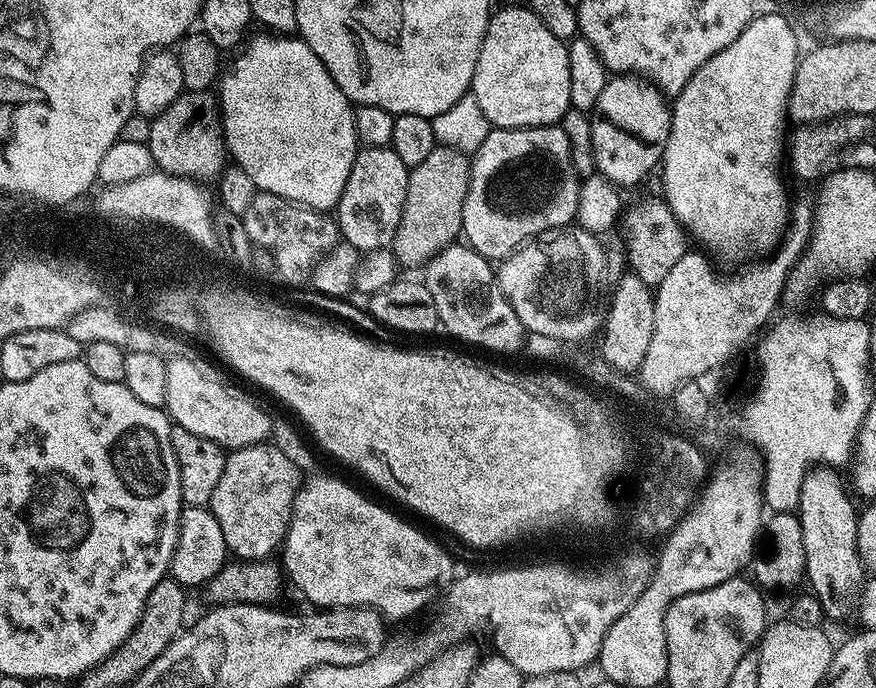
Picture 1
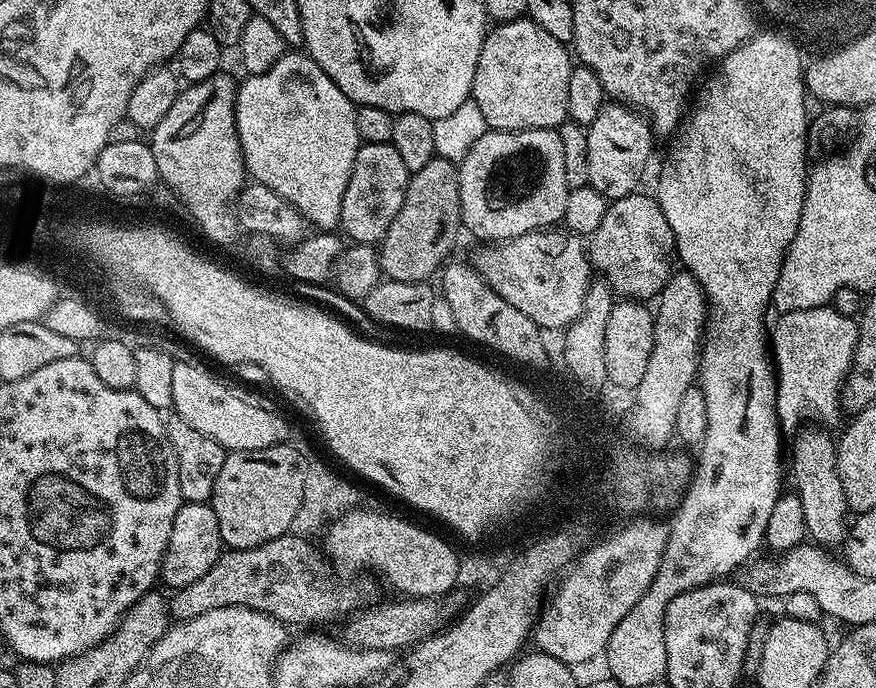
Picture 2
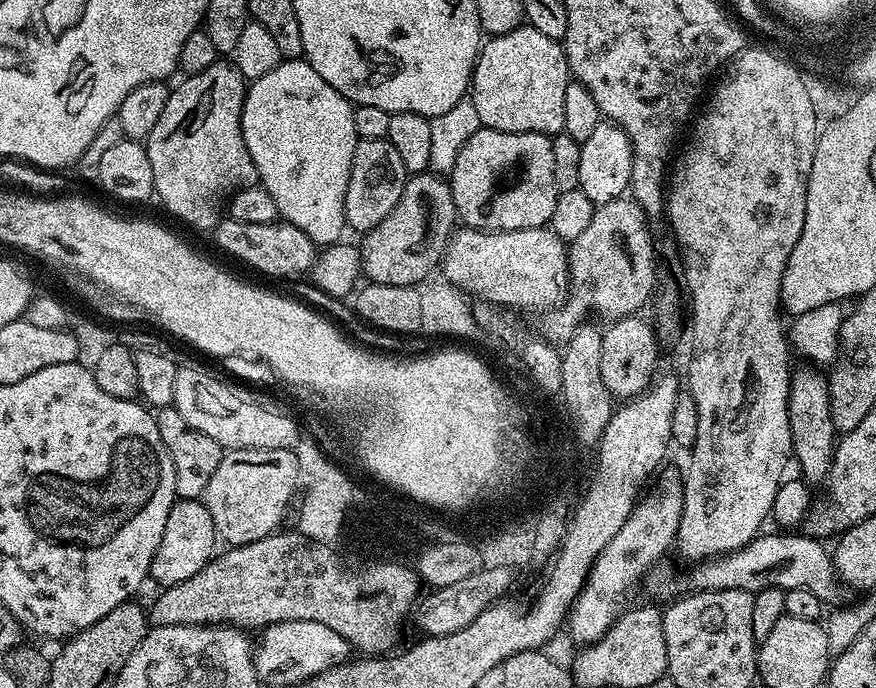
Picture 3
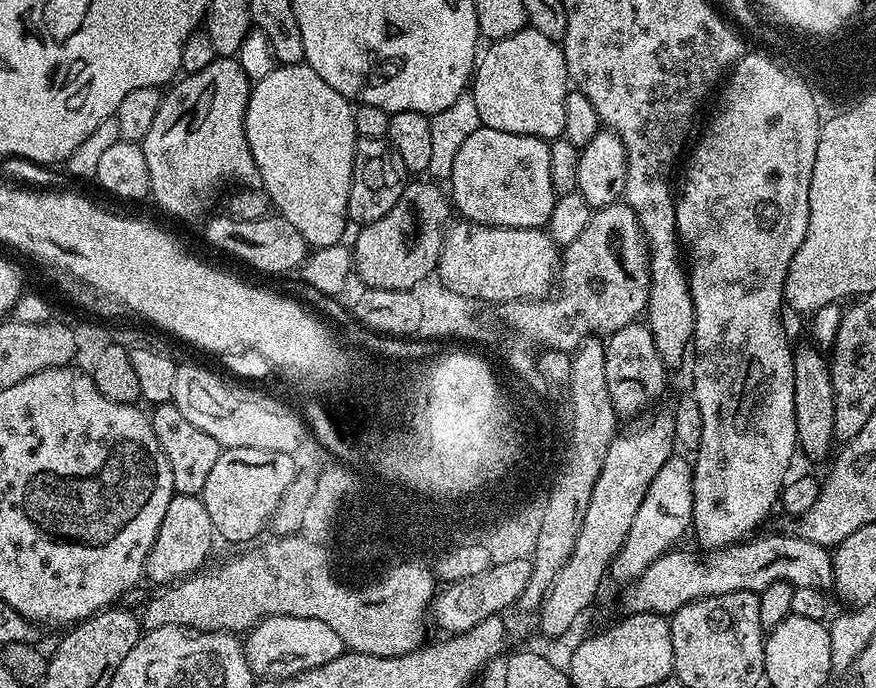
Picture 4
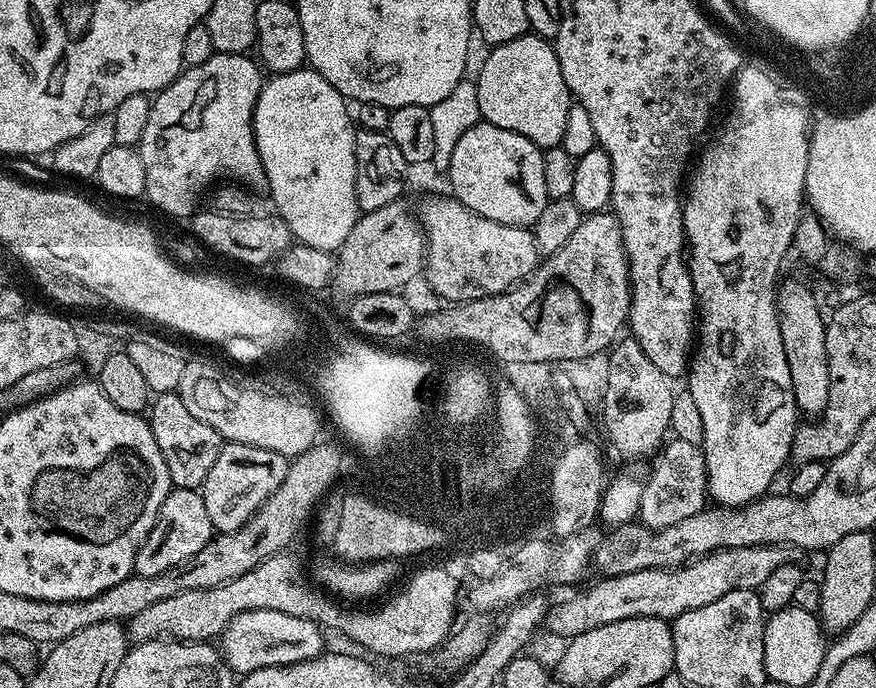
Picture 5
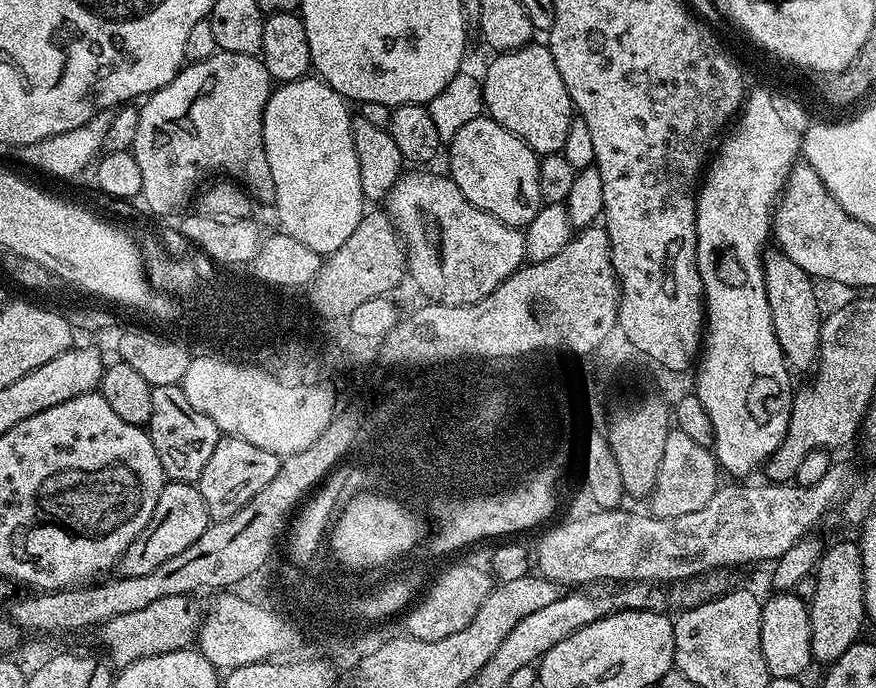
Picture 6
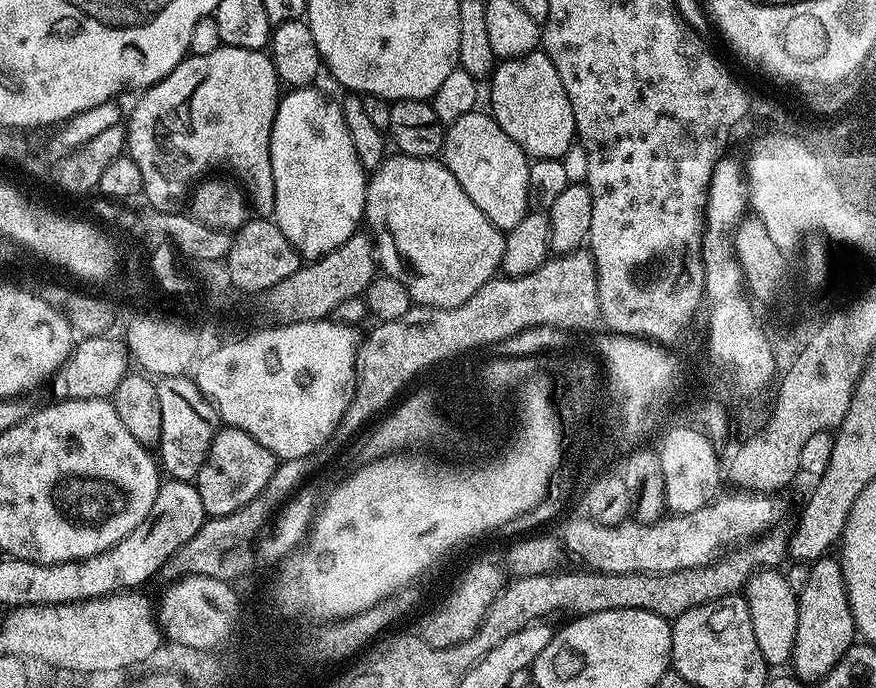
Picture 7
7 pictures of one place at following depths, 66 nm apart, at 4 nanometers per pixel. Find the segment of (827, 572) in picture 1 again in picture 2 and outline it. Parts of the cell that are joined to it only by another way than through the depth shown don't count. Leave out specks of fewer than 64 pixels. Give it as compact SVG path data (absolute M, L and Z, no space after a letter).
M808 426L799 433L792 450L792 480L796 483L794 495L802 502L802 514L806 514L808 536L820 546L840 546L850 527L850 509L836 469L837 441L828 432L820 426Z

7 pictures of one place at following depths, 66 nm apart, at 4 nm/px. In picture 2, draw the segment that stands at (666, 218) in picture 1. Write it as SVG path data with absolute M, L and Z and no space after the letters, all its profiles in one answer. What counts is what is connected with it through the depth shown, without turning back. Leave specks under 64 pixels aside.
M637 190L609 203L606 218L602 218L602 226L598 226L598 230L594 230L594 234L587 237L586 251L588 263L610 284L617 297L648 302L651 301L651 296L652 299L659 297L665 282L673 275L672 260L674 264L676 239L670 230L670 222L666 222L662 214L659 200L655 195L648 193L647 196L644 190Z

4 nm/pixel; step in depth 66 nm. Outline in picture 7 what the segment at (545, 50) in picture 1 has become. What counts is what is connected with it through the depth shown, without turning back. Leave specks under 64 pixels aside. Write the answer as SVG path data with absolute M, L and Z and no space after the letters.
M543 50L519 56L513 60L500 60L491 77L493 120L518 142L518 146L532 160L561 159L577 139L574 110L566 98L566 86L554 70L554 62Z

